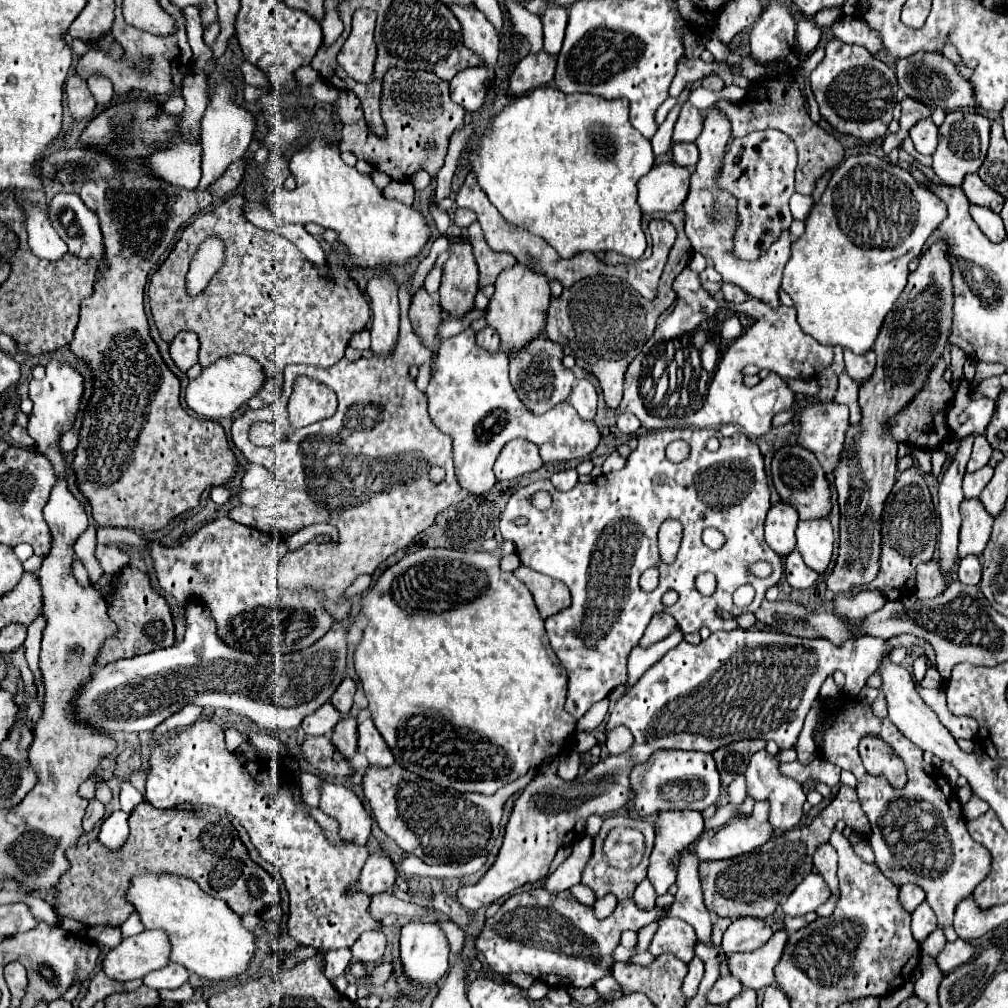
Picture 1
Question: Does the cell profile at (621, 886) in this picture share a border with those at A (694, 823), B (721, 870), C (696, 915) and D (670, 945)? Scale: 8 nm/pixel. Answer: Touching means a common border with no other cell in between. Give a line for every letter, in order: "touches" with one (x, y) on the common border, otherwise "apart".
A: touches (653, 848)
B: apart
C: apart
D: apart

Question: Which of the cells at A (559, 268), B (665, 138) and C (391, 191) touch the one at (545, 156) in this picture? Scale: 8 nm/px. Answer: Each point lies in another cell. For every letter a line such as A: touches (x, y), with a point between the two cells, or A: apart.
A: touches (524, 228)
B: touches (652, 148)
C: apart

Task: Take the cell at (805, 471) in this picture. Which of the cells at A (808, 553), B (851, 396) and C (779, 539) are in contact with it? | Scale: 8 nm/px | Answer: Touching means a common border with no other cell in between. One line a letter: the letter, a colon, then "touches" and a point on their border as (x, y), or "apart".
A: touches (814, 518)
B: apart
C: touches (791, 506)

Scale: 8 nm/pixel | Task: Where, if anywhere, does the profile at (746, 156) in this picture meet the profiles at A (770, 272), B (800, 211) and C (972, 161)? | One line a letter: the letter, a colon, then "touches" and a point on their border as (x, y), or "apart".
A: touches (737, 214)
B: touches (789, 207)
C: apart

